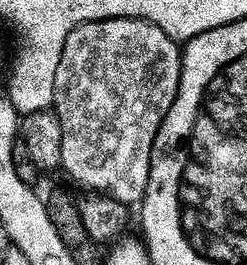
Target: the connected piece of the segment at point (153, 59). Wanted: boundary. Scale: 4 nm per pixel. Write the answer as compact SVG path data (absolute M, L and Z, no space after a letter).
M130 17L108 19L107 21L85 21L68 35L64 43L64 51L60 55L60 67L56 71L56 87L54 88L53 112L57 113L63 124L63 161L61 168L66 171L78 185L90 189L91 194L102 194L129 207L137 206L146 197L146 188L152 167L152 151L156 143L156 135L172 107L176 103L182 78L182 49L179 42L172 40L160 27L151 25L149 21L134 21Z

